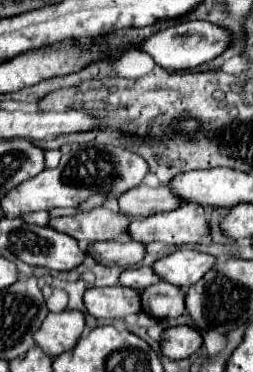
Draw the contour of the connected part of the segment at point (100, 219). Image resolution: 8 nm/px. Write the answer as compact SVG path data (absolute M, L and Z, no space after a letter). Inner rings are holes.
M95 208L75 216L49 218L47 226L75 238L79 244L87 244L95 240L125 240L123 226L127 226L127 222L129 218L119 214L119 210Z

